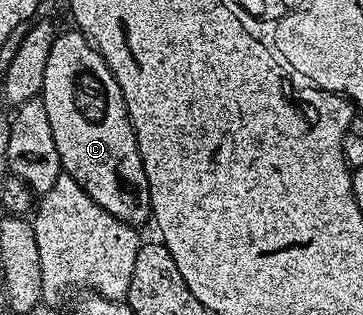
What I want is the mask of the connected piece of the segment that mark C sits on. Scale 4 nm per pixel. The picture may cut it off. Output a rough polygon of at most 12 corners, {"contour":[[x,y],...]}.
{"contour":[[57,33],[42,101],[60,168],[137,228],[152,205],[106,60]]}

